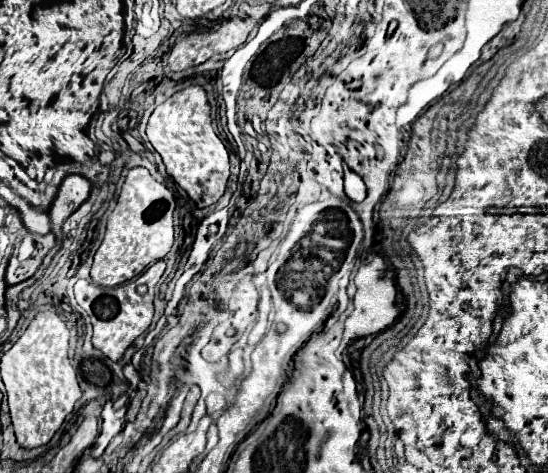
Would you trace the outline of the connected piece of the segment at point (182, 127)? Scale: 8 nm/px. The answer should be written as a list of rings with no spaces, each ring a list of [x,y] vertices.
[[[200,85],[180,89],[162,105],[158,105],[148,119],[146,137],[160,153],[170,177],[188,193],[188,197],[198,207],[214,205],[222,197],[226,181],[230,177],[228,151],[210,125],[210,105],[206,91]]]

